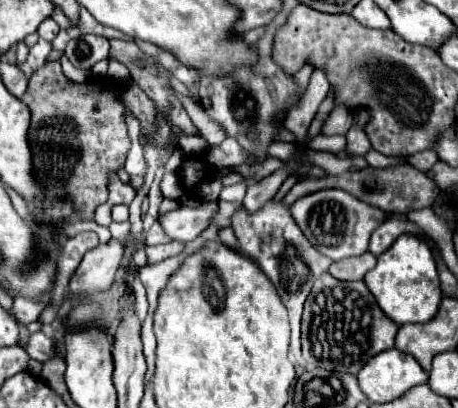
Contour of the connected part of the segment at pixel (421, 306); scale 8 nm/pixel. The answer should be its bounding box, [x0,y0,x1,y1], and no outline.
[365,234,441,326]

